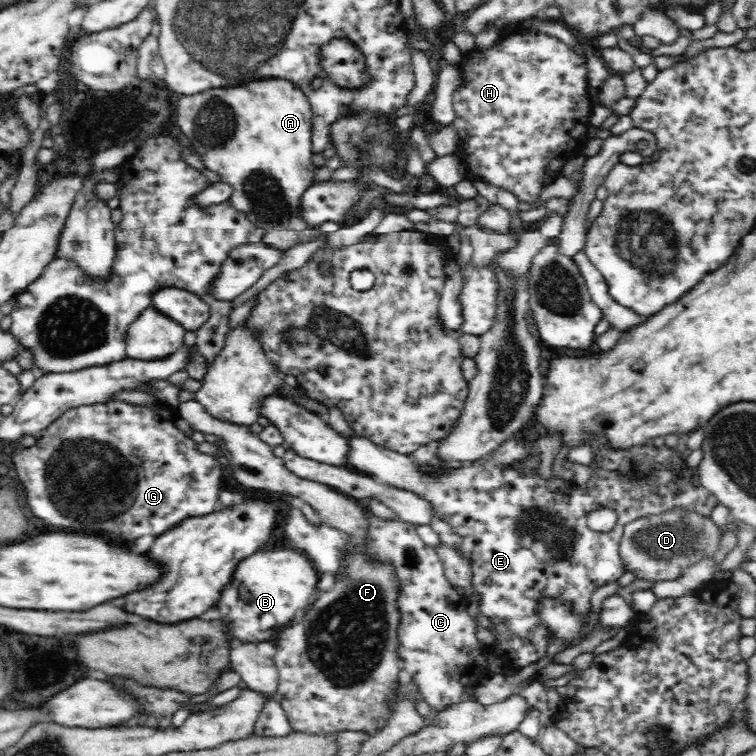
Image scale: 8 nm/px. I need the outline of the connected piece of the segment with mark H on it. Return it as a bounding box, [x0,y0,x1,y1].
[452,29,594,203]

